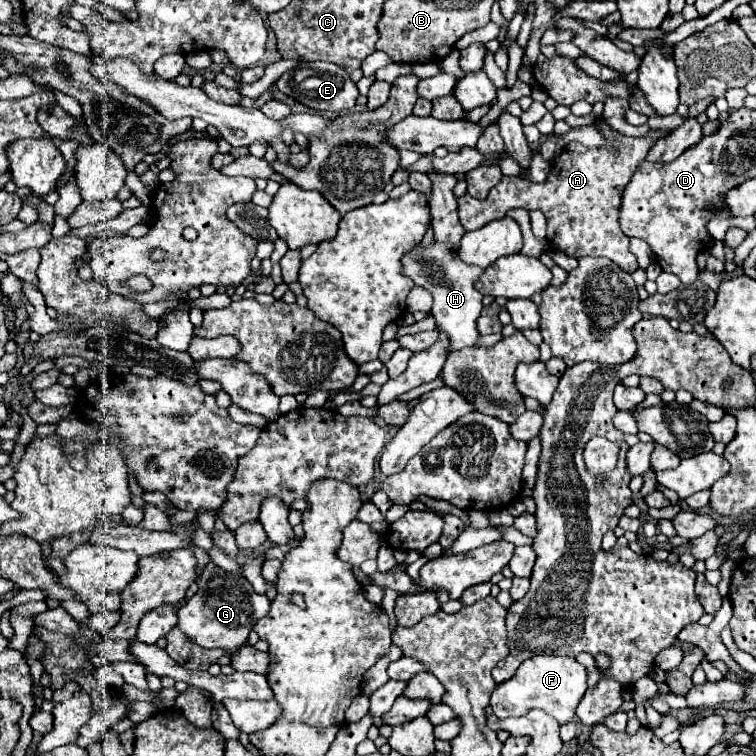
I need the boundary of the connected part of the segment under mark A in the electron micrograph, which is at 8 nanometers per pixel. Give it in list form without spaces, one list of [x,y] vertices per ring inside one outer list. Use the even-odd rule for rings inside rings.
[[[603,121],[596,122],[599,130],[603,134],[609,135],[609,141],[613,139],[615,145],[603,145],[601,149],[589,149],[585,145],[567,145],[563,149],[563,153],[551,163],[551,173],[547,177],[547,181],[543,183],[531,183],[525,181],[523,177],[503,177],[489,193],[489,197],[485,201],[479,201],[471,195],[463,195],[457,201],[459,207],[459,219],[465,231],[475,231],[483,225],[487,225],[493,219],[501,219],[507,215],[509,209],[513,207],[523,207],[527,211],[535,211],[539,209],[545,217],[547,217],[547,241],[557,247],[559,251],[579,259],[585,255],[591,257],[609,257],[611,261],[615,261],[623,271],[633,273],[639,265],[635,255],[629,251],[629,237],[619,229],[619,205],[621,205],[621,193],[625,189],[625,185],[629,183],[629,179],[633,177],[635,169],[639,167],[639,163],[645,159],[645,155],[649,153],[649,149],[655,145],[657,139],[665,137],[665,133],[669,129],[661,129],[661,131],[649,131],[645,137],[625,137],[621,133],[617,133],[615,129],[609,127]]]

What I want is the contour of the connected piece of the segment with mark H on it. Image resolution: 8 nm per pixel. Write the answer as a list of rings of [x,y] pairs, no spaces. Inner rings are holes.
[[[419,241],[417,245],[413,245],[413,249],[409,253],[405,253],[403,273],[417,287],[423,287],[433,295],[433,311],[431,313],[437,319],[437,329],[443,329],[449,333],[451,351],[457,351],[457,349],[463,349],[465,345],[477,343],[477,339],[479,339],[477,317],[483,309],[483,305],[481,305],[483,295],[473,287],[473,283],[479,279],[483,269],[477,269],[475,265],[467,265],[465,261],[461,261],[455,247],[449,243],[433,241],[429,245],[423,245]]]

